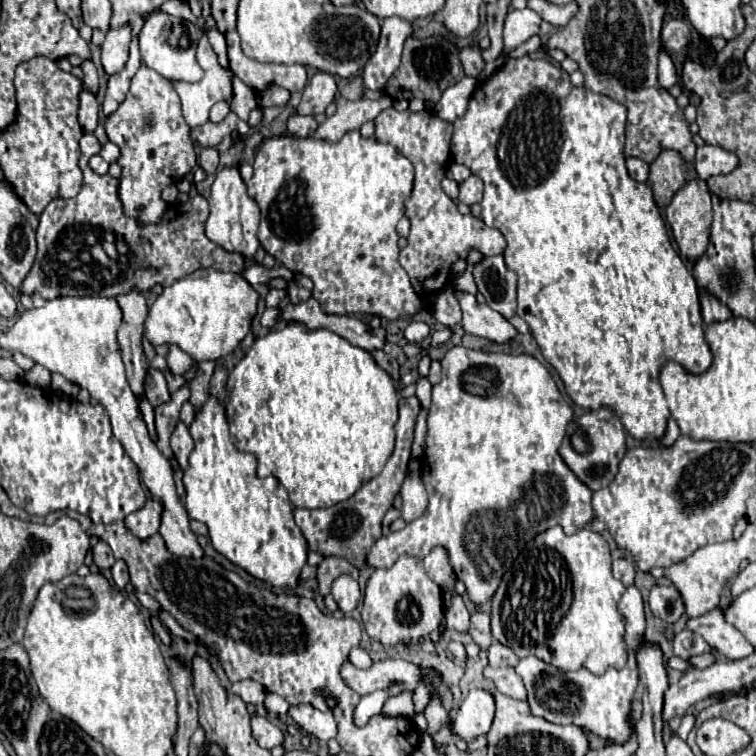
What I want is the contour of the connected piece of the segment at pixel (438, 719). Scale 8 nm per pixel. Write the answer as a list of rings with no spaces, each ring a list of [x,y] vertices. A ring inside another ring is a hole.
[[[431,697],[431,701],[427,703],[427,709],[423,711],[423,715],[427,717],[429,733],[431,733],[431,735],[435,735],[435,733],[441,729],[441,725],[445,725],[445,723],[451,725],[451,721],[449,721],[449,717],[447,717],[447,711],[445,711],[445,707],[441,705],[441,701],[439,701],[437,697]]]

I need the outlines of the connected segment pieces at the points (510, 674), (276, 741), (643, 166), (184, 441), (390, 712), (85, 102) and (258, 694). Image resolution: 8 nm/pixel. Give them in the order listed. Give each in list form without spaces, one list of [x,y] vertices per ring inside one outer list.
[[[487,667],[485,677],[489,677],[501,693],[505,693],[505,695],[509,695],[513,699],[521,699],[521,701],[527,699],[523,681],[515,673],[513,667]]]
[[[255,715],[251,719],[251,727],[253,727],[253,737],[263,749],[273,749],[277,745],[283,745],[283,731],[273,723],[269,723],[265,717]]]
[[[629,157],[627,159],[627,169],[629,169],[629,175],[635,179],[635,181],[641,181],[645,183],[647,177],[649,177],[649,165],[637,157]]]
[[[177,423],[177,429],[171,435],[171,449],[177,455],[179,467],[187,469],[187,459],[189,459],[189,453],[193,451],[193,437],[191,437],[187,425]]]
[[[399,693],[395,697],[389,697],[383,705],[381,715],[385,717],[415,717],[415,703],[413,703],[413,693]]]
[[[83,89],[81,103],[79,103],[79,123],[85,131],[95,131],[97,119],[99,119],[99,103],[93,93]]]
[[[245,679],[239,683],[231,685],[231,691],[235,695],[239,695],[245,703],[253,703],[253,705],[261,705],[265,699],[265,687],[253,679]]]

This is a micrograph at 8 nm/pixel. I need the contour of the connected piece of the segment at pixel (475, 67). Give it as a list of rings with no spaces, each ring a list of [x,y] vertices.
[[[469,47],[461,49],[459,59],[461,59],[461,65],[463,65],[465,75],[469,75],[469,77],[479,77],[479,73],[481,73],[483,67],[485,67],[485,63],[483,63],[483,59],[481,59],[481,53],[475,51],[475,49],[469,49]]]

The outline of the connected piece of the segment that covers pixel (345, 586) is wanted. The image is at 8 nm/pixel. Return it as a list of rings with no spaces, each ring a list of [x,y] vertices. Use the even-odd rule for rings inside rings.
[[[349,575],[337,577],[337,579],[333,581],[331,595],[333,595],[333,599],[337,601],[337,605],[339,605],[339,609],[341,609],[343,613],[351,613],[351,611],[357,607],[359,599],[361,599],[359,585],[357,585],[357,581],[351,579]]]

